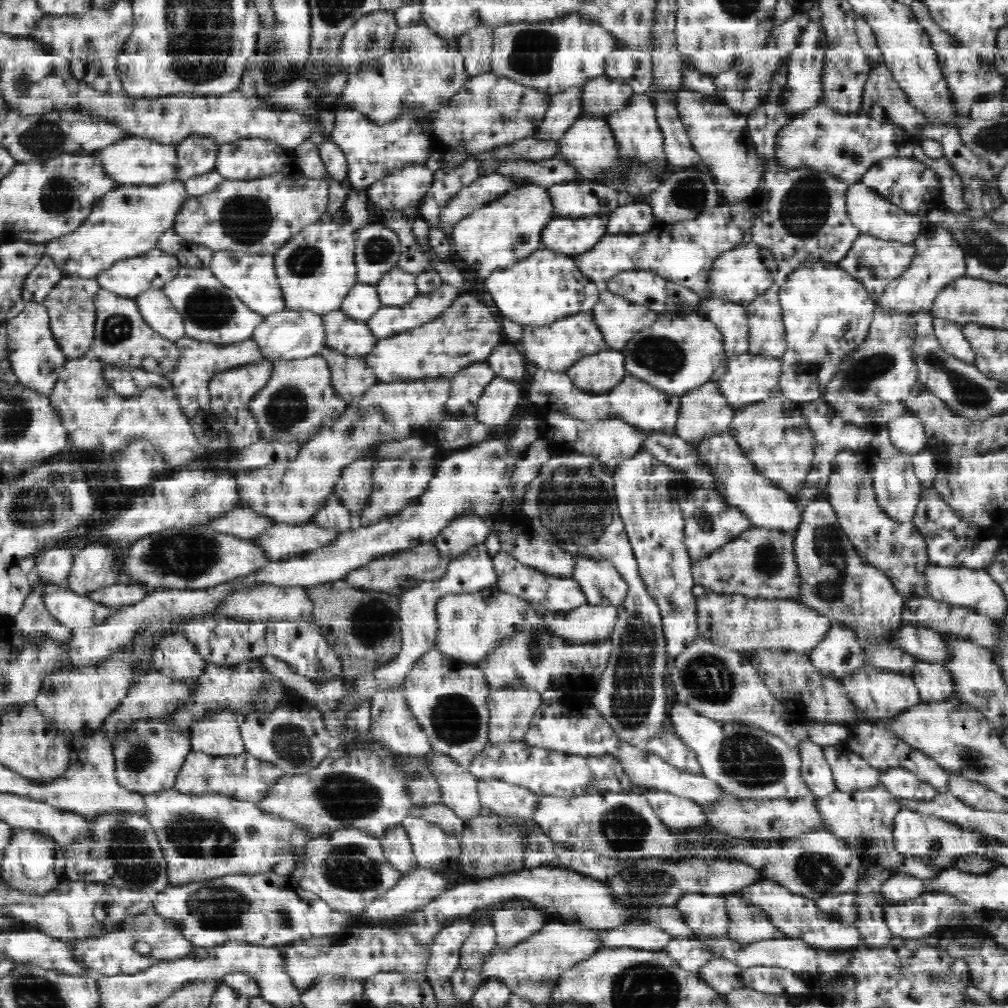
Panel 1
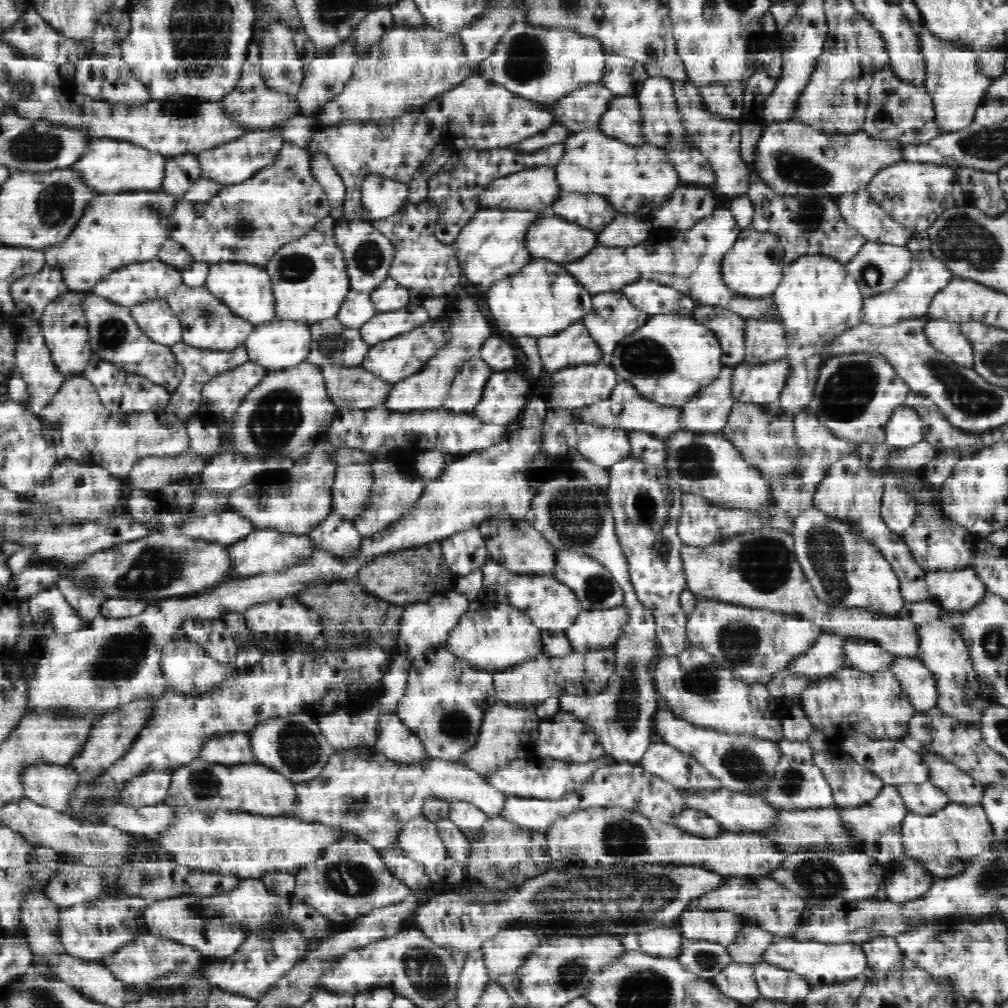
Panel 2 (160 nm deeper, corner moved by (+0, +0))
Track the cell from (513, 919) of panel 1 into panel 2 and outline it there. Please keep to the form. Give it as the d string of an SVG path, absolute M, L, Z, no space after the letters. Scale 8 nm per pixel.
M518 924L502 928L490 942L482 943L481 951L490 982L495 982L501 975L516 972L538 944L538 934L534 934L532 928Z

